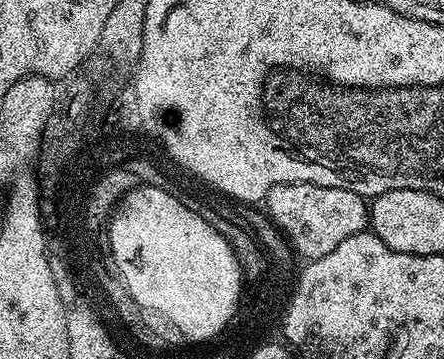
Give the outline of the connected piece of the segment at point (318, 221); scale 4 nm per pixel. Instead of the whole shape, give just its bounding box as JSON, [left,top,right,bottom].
[264,182,370,260]

